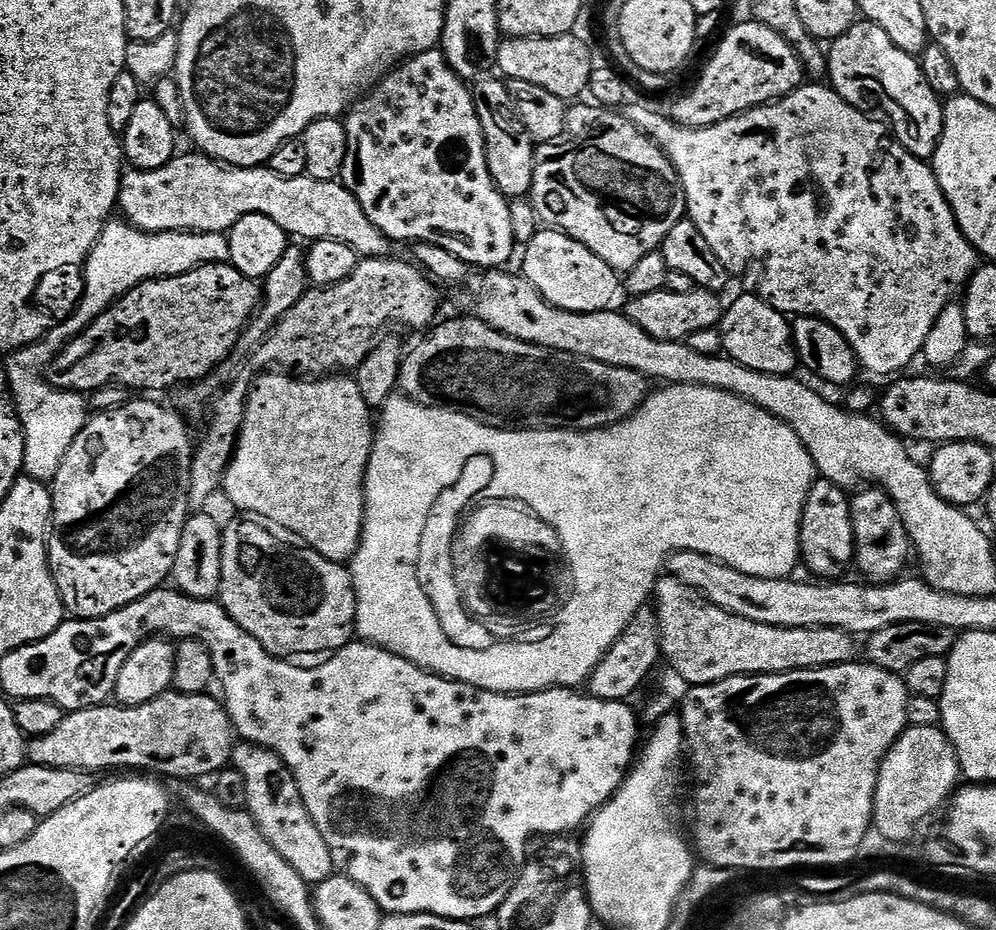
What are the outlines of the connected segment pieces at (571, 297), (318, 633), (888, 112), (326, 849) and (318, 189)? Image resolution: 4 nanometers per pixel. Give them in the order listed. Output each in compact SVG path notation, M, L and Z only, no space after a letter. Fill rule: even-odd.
M545 227L523 249L524 279L530 281L534 290L542 294L547 304L571 312L603 312L613 307L616 291L621 291L621 277L594 250L586 250L582 242L570 238L555 228Z
M236 518L233 524L225 523L222 528L222 570L220 571L220 590L218 593L218 603L230 614L230 618L250 638L254 638L260 645L274 657L277 658L300 658L296 656L316 656L319 652L331 654L338 652L340 649L353 643L354 633L356 630L356 587L352 581L352 573L343 564L335 564L333 560L326 559L322 554L313 552L307 546L296 546L300 548L287 548L286 545L280 544L280 540L275 536L275 531L269 530L263 523L257 522L252 518Z
M861 19L850 26L846 34L842 34L837 40L831 41L826 52L828 58L828 70L826 73L831 87L836 89L838 95L850 106L859 108L860 111L869 114L879 114L892 130L892 135L910 154L925 162L931 161L938 150L938 142L942 138L944 129L944 104L941 97L926 82L926 78L920 69L920 61L917 57L904 52L894 42L890 42L890 34L882 30L882 26L871 24L868 20Z
M247 742L233 747L230 764L242 774L242 782L246 782L246 811L254 818L258 830L262 830L266 842L270 842L294 868L298 878L310 886L329 880L334 874L330 846L326 846L322 830L314 826L314 818L310 818L310 810L306 810L302 794L286 765L274 753Z
M203 154L196 156L177 155L166 166L149 172L128 170L123 173L120 182L120 198L118 208L123 219L134 228L144 232L223 232L228 233L246 214L262 214L270 218L270 222L278 222L289 237L301 236L307 242L317 240L337 240L356 251L360 258L384 258L389 255L390 242L378 230L370 218L366 218L366 210L350 194L343 183L335 180L315 180L308 175L298 178L282 178L274 174L267 166L258 168L233 168L221 164L218 160L209 160Z

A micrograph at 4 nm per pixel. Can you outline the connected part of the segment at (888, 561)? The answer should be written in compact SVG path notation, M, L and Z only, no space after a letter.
M875 486L857 491L851 497L850 503L856 543L855 567L860 567L861 574L865 576L861 577L873 585L891 584L903 573L900 571L907 566L908 556L910 560L910 541L902 522L902 514L898 514L898 506L894 506L890 494Z

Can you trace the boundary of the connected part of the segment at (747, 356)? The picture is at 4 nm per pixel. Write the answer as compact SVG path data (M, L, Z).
M759 295L740 296L726 311L718 325L720 336L724 340L723 351L750 370L762 370L766 374L787 376L798 368L796 348L792 344L792 326L789 317L774 310Z

